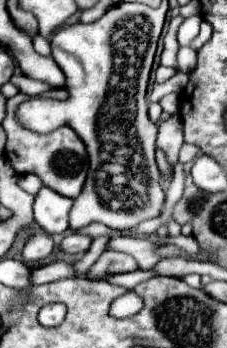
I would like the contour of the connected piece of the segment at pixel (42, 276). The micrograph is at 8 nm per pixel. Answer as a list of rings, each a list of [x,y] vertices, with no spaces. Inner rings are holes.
[[[52,262],[46,266],[40,266],[36,270],[32,270],[32,284],[46,284],[58,278],[70,278],[74,276],[74,270],[68,262]]]

